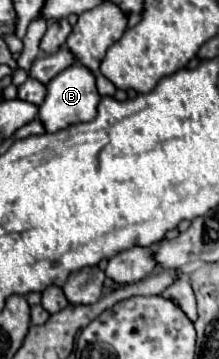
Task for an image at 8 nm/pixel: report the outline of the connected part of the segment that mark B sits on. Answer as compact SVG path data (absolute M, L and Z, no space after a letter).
M75 63L67 69L63 69L59 75L55 75L49 83L47 83L47 97L45 101L39 105L39 121L45 127L45 133L55 133L59 129L65 129L73 123L83 123L83 121L91 121L97 115L97 105L101 101L101 95L97 93L95 87L95 77L89 69L85 69L83 65Z

